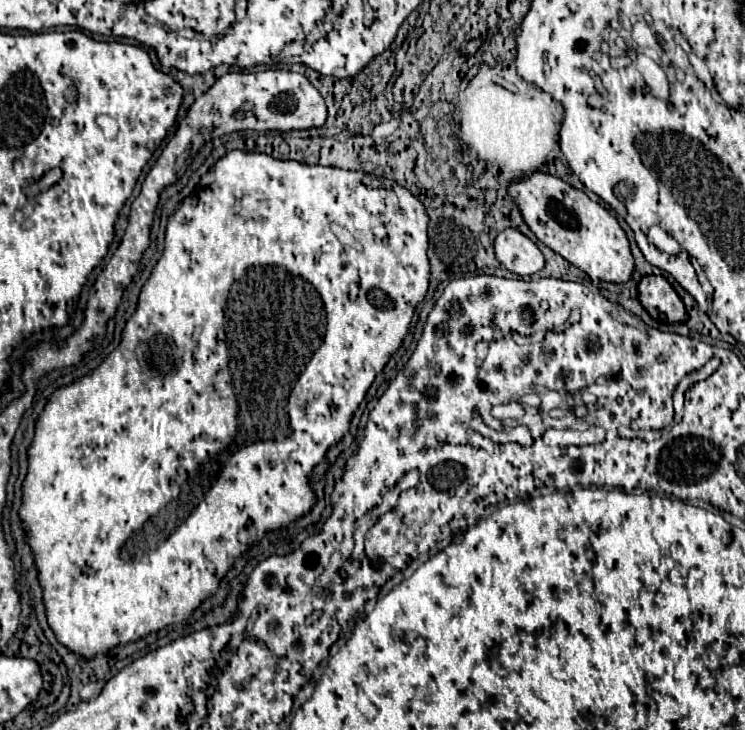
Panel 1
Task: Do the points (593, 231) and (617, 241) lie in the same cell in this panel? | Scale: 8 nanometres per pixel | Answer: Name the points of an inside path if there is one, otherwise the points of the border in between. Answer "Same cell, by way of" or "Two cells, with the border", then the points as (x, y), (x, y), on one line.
Same cell, by way of (605, 242)

